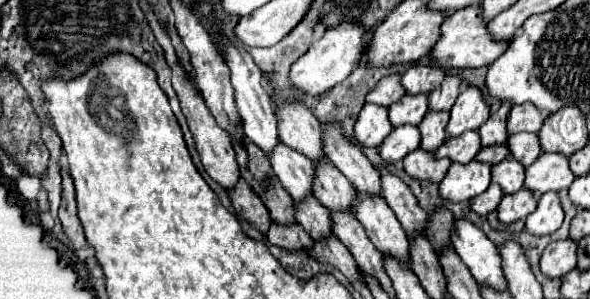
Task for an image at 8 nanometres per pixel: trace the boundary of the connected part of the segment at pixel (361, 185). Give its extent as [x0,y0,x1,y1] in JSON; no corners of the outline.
[322,124,382,196]

